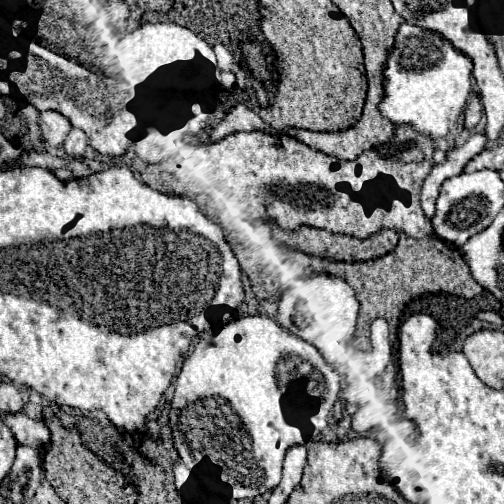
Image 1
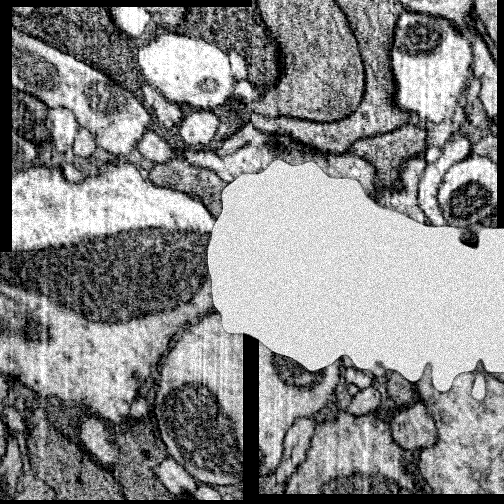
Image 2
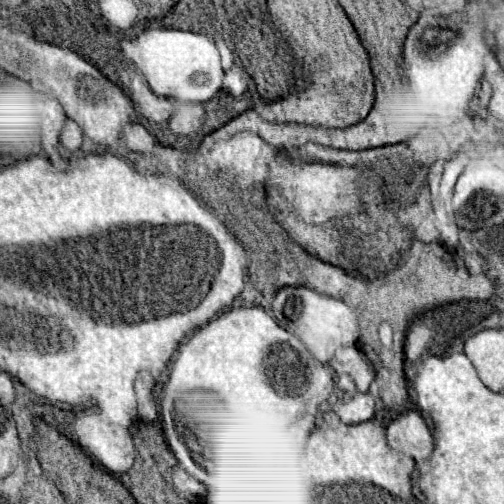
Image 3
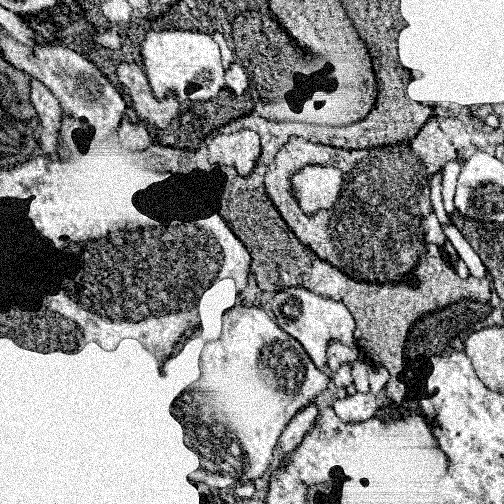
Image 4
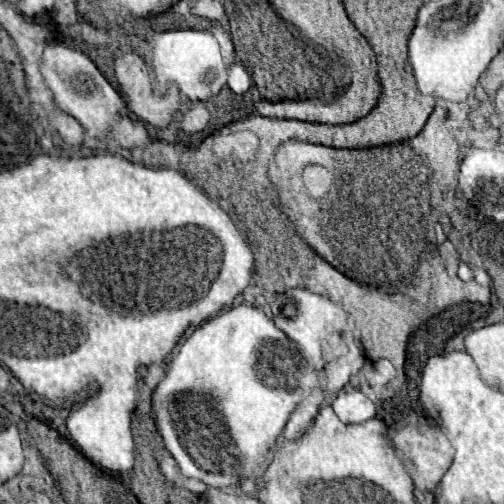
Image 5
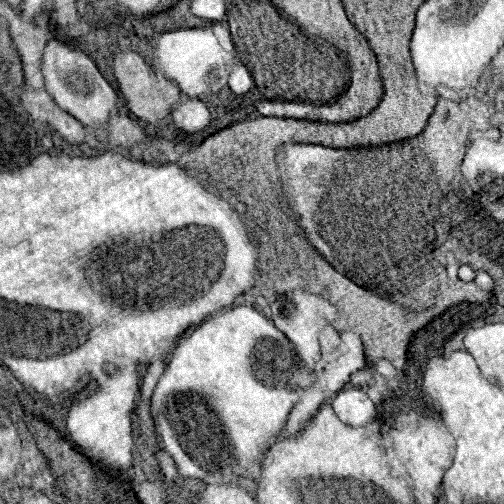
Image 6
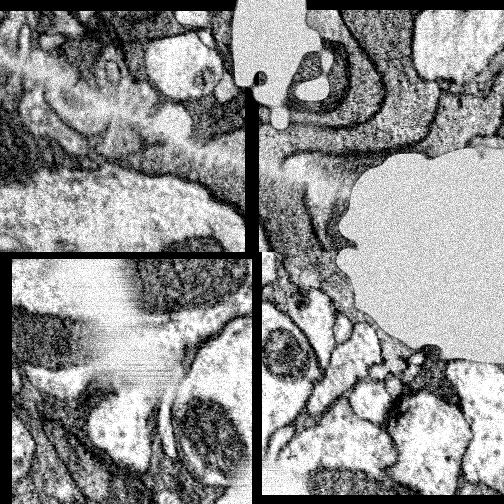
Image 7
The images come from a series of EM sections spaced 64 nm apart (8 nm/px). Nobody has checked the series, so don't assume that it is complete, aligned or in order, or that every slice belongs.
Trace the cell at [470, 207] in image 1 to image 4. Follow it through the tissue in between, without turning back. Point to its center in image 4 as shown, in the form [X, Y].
[488, 190]

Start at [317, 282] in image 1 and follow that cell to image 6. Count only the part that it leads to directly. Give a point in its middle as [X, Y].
[300, 316]

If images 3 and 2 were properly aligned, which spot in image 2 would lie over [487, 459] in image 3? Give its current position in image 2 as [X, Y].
[493, 449]

